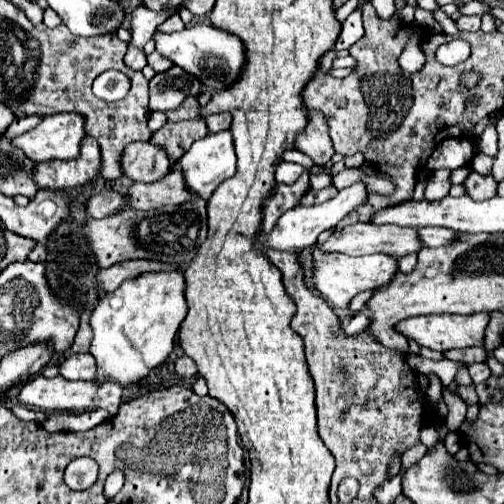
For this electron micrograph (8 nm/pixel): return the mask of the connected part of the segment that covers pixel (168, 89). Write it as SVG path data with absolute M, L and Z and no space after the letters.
M171 67L169 71L165 71L165 75L155 75L149 81L149 91L151 91L149 109L151 111L175 109L183 103L187 95L197 97L199 91L203 89L205 87L201 87L197 79L193 79L191 75L185 75L185 71L181 71L179 67Z

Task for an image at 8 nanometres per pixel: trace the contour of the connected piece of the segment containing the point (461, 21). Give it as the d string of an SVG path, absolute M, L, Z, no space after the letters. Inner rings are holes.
M479 15L459 17L459 19L455 19L455 25L459 31L477 31L481 27L481 17Z

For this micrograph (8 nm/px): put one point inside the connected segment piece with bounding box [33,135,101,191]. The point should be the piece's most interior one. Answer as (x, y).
(56, 175)

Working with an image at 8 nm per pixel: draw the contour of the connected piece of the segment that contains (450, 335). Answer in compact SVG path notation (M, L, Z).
M473 313L473 315L421 315L421 317L409 317L395 325L395 331L401 333L407 339L413 339L419 347L429 347L433 351L449 351L459 347L481 347L485 327L489 323L487 313Z

